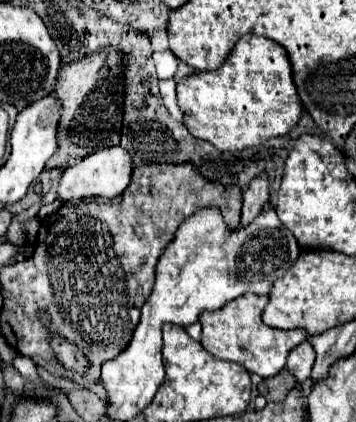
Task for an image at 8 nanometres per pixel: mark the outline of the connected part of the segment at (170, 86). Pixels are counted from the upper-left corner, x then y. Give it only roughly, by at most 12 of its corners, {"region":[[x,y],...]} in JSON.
{"region":[[172,78],[160,80],[166,108],[178,122],[182,112],[176,104],[176,82]]}

